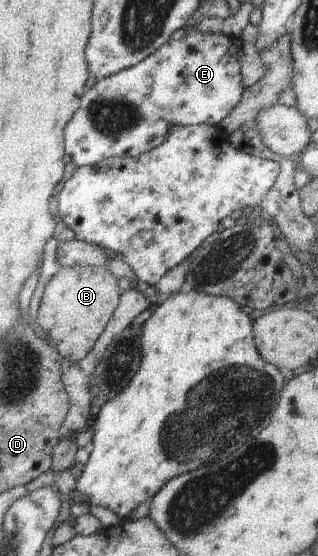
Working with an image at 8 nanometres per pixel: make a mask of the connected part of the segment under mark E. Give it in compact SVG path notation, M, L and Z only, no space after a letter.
M189 29L181 39L168 40L135 66L97 80L81 97L80 105L64 126L65 152L78 167L93 166L106 158L136 157L150 151L164 143L169 129L174 126L218 125L238 105L245 90L236 57L242 46L241 38Z

